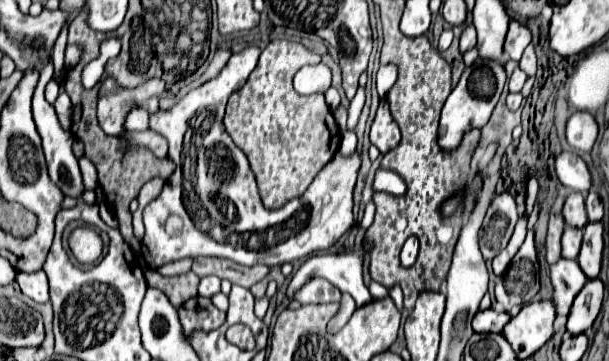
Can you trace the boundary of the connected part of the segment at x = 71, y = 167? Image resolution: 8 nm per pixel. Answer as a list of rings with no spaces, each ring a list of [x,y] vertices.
[[[49,60],[45,64],[45,68],[41,68],[41,78],[39,78],[39,84],[37,84],[37,90],[35,90],[35,96],[33,96],[33,118],[35,118],[35,124],[37,124],[37,132],[41,136],[41,146],[43,146],[43,152],[45,152],[49,178],[61,188],[63,196],[81,200],[81,196],[85,192],[85,186],[83,186],[83,178],[81,178],[81,170],[79,170],[77,158],[75,158],[75,154],[71,150],[71,144],[73,144],[75,138],[73,138],[71,132],[61,128],[61,124],[57,120],[57,114],[55,114],[55,108],[43,96],[45,84],[51,80],[51,76],[53,76],[53,60]]]

